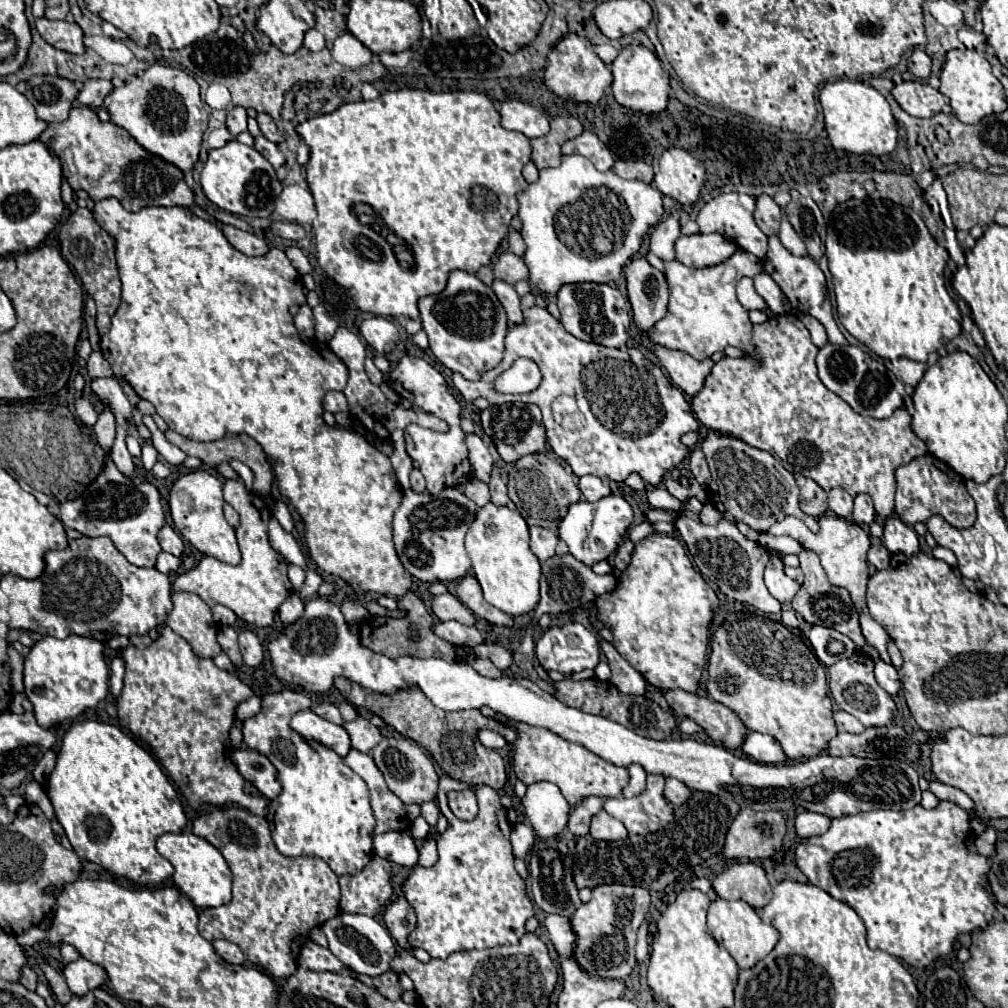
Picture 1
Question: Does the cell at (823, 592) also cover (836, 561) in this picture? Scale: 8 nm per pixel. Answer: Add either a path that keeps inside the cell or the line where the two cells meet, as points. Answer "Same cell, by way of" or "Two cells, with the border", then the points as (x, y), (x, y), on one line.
Two cells, with the border (804, 548), (813, 551), (813, 553), (819, 556), (822, 568), (829, 578), (830, 584), (845, 588), (850, 593), (851, 599), (859, 612), (862, 631)

